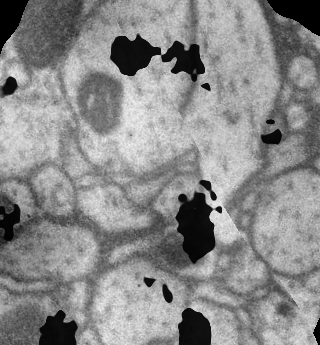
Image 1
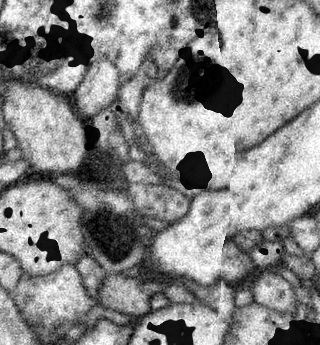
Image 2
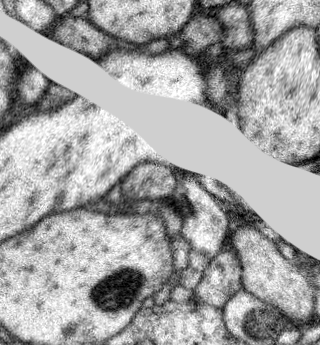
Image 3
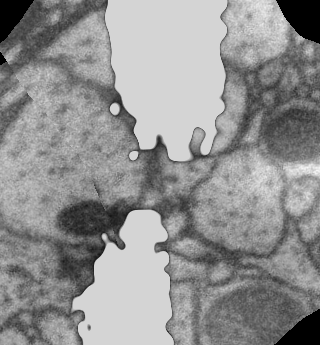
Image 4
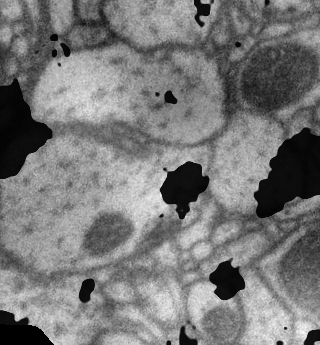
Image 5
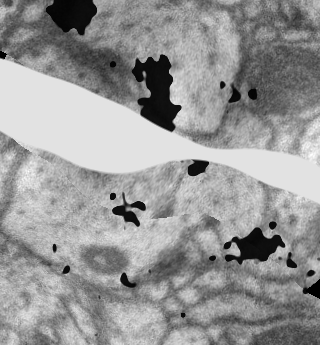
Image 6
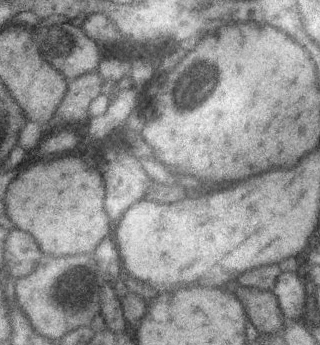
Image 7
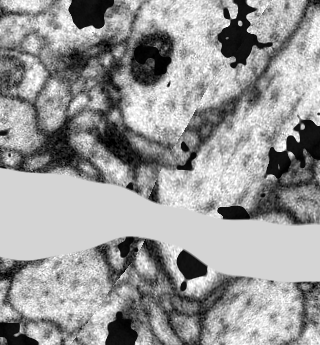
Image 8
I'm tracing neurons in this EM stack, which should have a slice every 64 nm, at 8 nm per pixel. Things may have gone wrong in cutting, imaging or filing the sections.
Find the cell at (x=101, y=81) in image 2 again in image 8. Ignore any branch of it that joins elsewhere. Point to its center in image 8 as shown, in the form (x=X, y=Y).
(x=52, y=102)

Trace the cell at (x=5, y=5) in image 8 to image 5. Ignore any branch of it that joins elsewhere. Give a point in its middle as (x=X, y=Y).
(x=122, y=344)

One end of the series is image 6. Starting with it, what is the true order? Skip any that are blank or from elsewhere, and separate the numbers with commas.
6, 5, 4, 7, 8, 3, 1, 2

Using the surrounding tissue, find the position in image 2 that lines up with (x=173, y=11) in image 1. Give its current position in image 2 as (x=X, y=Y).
(x=296, y=96)

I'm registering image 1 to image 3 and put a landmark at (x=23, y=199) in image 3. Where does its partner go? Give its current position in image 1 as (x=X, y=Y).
(x=224, y=64)

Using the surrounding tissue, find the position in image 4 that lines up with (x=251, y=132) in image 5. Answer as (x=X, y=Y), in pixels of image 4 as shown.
(x=251, y=169)

